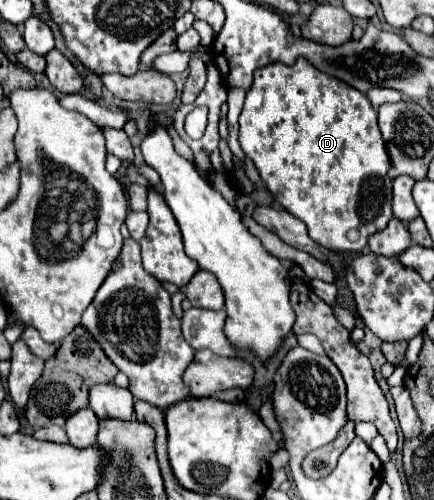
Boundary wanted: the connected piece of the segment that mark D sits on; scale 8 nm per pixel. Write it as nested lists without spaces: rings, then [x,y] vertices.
[[[299,58],[291,66],[275,62],[275,64],[269,64],[265,68],[259,68],[255,72],[255,80],[253,80],[251,88],[247,90],[245,106],[243,106],[243,112],[239,116],[239,144],[241,144],[243,152],[253,160],[255,168],[259,170],[263,184],[271,190],[273,198],[289,214],[293,214],[295,218],[305,222],[309,236],[325,248],[331,248],[335,252],[361,252],[367,246],[369,236],[383,230],[387,226],[387,222],[393,218],[393,212],[391,212],[391,178],[387,176],[391,162],[389,162],[389,156],[385,152],[385,144],[383,144],[383,138],[381,138],[381,132],[377,126],[377,110],[371,106],[371,102],[367,100],[365,94],[351,88],[349,84],[343,84],[343,80],[335,80],[333,76],[327,76],[325,72],[315,70],[315,66],[305,58]]]

